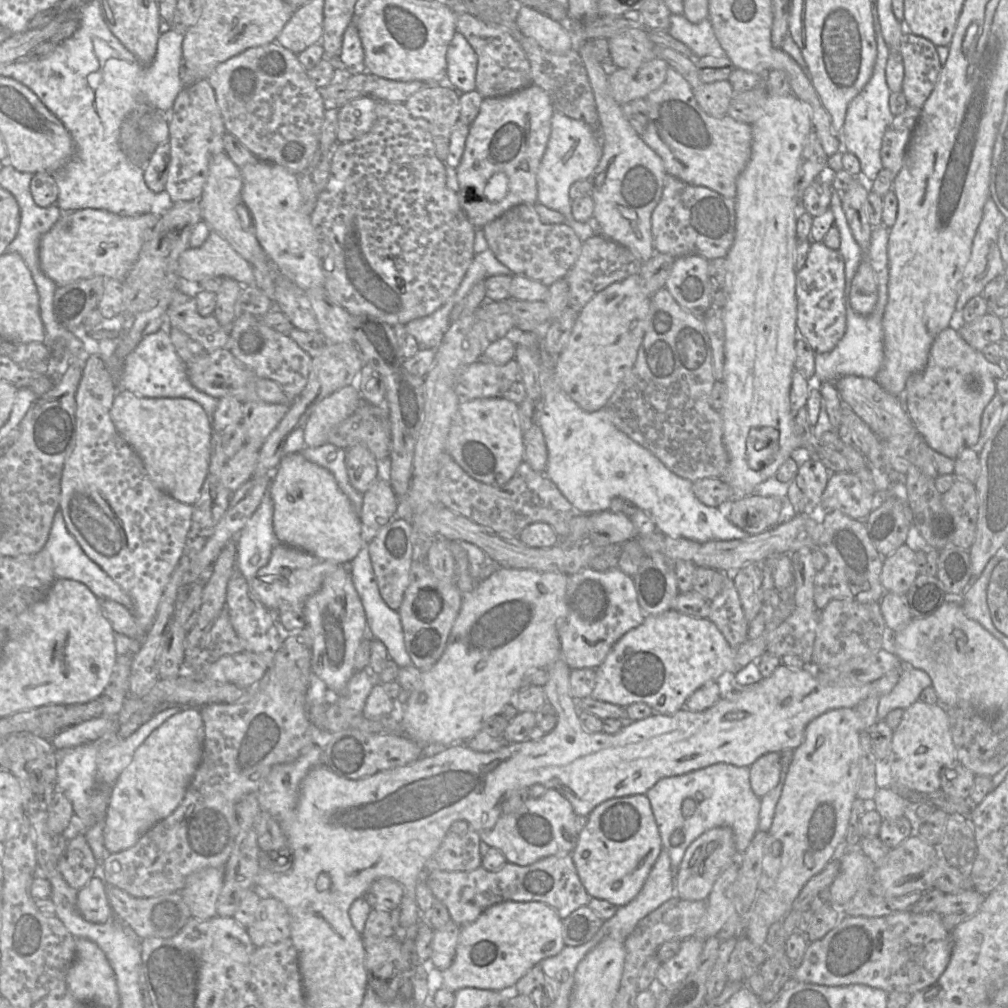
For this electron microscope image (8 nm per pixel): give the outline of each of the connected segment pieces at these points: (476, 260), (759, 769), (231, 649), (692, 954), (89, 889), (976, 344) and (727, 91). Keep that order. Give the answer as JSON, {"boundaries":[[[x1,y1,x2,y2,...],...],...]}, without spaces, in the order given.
{"boundaries":[[[490,249,476,253,458,289,447,302,453,302,454,306,463,299,475,283,484,281,486,277,510,274,513,274,511,270,499,262]],[[771,752,761,756,749,767,749,771,751,789,755,796,762,798,779,783,780,754]],[[226,606,205,635,202,650,210,659,218,659,245,650,243,641,232,626]],[[694,937,681,941,679,952,660,963,656,980,664,987,672,987,686,978,696,969,704,943,704,940]],[[95,875,77,892,78,910,91,923,103,924,114,916,105,894,105,885,106,882]],[[991,313,964,323,958,333,967,344,979,352,1004,338,1001,318]],[[722,80,703,83,692,91,698,105,706,114,714,118,723,118,727,115,734,93,730,82]]]}

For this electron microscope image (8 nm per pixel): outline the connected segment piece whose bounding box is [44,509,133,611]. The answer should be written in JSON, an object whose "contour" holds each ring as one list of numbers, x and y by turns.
{"contour":[[60,509,54,514,50,533,44,548,51,556,56,578,79,581,86,585,100,600,110,599,125,606,130,611,133,609,131,597,99,565,85,554,76,539,69,533]]}

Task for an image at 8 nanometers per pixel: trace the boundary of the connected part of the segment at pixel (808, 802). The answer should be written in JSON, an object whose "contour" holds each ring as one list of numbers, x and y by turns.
{"contour":[[841,708,841,709,830,710,820,715,819,717,817,717,808,724,805,730,804,739,802,743,793,751,793,759,788,768,786,779,782,788,782,793,775,808,773,822,770,829,767,831,768,835,780,841,782,845,781,865,780,865,779,873,775,877,775,879,770,879,766,873,761,877,761,881,759,883,759,889,756,894,755,901,752,904,749,911,747,912,747,923,744,930,744,934,756,946,763,947,770,926,773,923,782,920,792,910,794,900,797,898,797,896,799,895,805,884,811,878,821,873,826,867,826,865,835,857,837,857,837,855,839,855,842,849,842,845,845,846,844,841,849,825,852,804,854,800,857,798,856,793,858,787,858,780,860,776,860,753,861,753,860,734,862,731,866,731,866,730,863,730,863,723,861,722,858,714,853,708]]}

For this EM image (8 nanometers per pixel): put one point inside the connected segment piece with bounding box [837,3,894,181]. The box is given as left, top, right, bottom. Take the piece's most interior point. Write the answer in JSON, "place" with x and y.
{"place":[868,115]}

